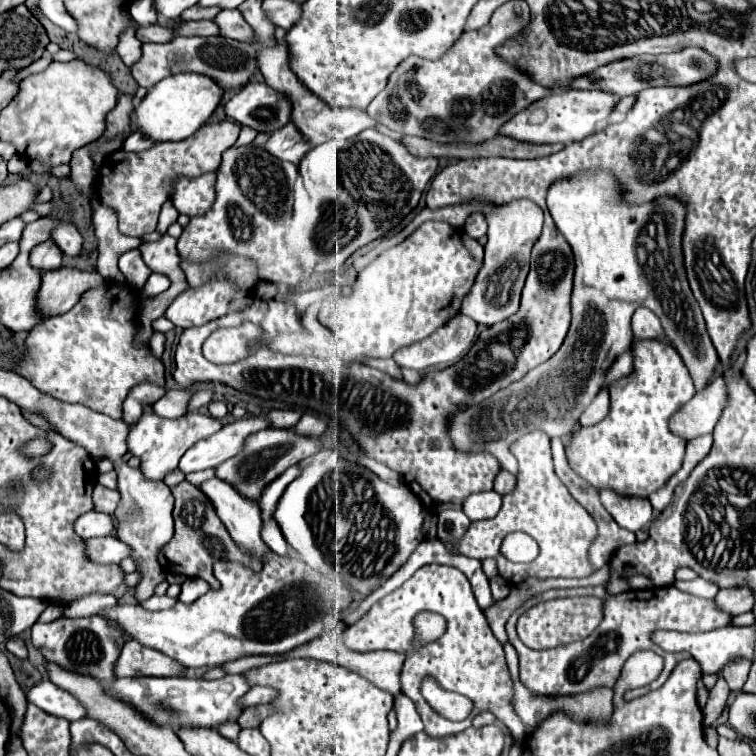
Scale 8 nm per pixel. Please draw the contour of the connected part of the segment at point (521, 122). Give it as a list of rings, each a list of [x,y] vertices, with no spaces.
[[[567,89],[565,93],[559,95],[545,95],[543,99],[535,101],[531,107],[523,109],[521,113],[513,115],[511,121],[507,121],[501,129],[499,135],[517,139],[517,141],[527,141],[533,145],[545,145],[545,143],[573,143],[581,141],[583,137],[591,135],[597,125],[607,121],[611,115],[611,109],[615,107],[619,99],[611,93],[603,91],[579,91],[579,89]]]

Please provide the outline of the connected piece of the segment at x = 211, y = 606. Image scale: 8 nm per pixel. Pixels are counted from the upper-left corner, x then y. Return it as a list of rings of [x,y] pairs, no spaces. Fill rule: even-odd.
[[[273,551],[265,553],[265,563],[259,573],[251,571],[249,567],[237,561],[217,561],[213,565],[213,572],[216,578],[219,578],[221,586],[219,589],[209,589],[191,605],[177,601],[173,609],[147,611],[141,605],[119,603],[115,607],[103,609],[99,617],[123,629],[127,637],[139,641],[145,647],[169,655],[171,659],[183,663],[185,667],[215,667],[245,655],[281,655],[287,653],[287,649],[293,649],[295,645],[303,645],[321,635],[323,629],[311,629],[311,627],[315,627],[315,623],[321,621],[323,613],[317,605],[315,593],[311,593],[307,565],[301,559],[297,559],[295,553],[289,555],[277,555]]]

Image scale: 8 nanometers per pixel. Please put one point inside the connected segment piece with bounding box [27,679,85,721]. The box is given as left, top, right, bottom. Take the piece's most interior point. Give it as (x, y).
(45, 695)

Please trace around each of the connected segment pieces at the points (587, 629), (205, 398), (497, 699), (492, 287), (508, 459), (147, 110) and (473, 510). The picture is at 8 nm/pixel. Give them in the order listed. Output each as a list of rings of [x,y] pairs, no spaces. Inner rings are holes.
[[[567,597],[567,599],[555,599],[541,605],[535,605],[533,609],[525,611],[517,623],[517,633],[521,635],[521,641],[525,641],[531,649],[549,649],[563,643],[573,643],[577,639],[589,637],[595,627],[603,619],[603,599],[597,597]]]
[[[197,391],[197,393],[193,393],[193,397],[189,401],[191,403],[187,405],[187,411],[195,411],[195,409],[199,409],[211,401],[211,393],[209,391]]]
[[[445,565],[421,567],[415,573],[415,577],[409,579],[409,583],[405,581],[405,585],[385,595],[359,621],[355,621],[345,629],[345,645],[353,651],[389,649],[389,651],[409,653],[399,673],[401,693],[415,703],[417,713],[425,723],[427,735],[447,737],[451,733],[465,731],[467,727],[471,727],[471,719],[475,715],[479,715],[481,711],[491,711],[497,717],[497,721],[501,721],[511,731],[511,737],[515,743],[519,743],[525,737],[525,727],[511,705],[513,681],[505,663],[503,647],[491,633],[486,617],[475,601],[471,584],[461,571]],[[419,611],[437,611],[439,615],[443,615],[447,621],[447,631],[441,639],[433,641],[431,645],[419,651],[413,651],[411,649],[413,617]],[[425,677],[435,679],[439,687],[445,691],[455,691],[469,697],[475,703],[473,713],[465,721],[447,721],[443,715],[431,709],[429,703],[423,699],[421,681]]]
[[[519,199],[513,201],[511,205],[503,205],[503,207],[491,207],[487,203],[469,203],[469,205],[449,205],[443,209],[423,209],[401,233],[393,235],[393,237],[383,237],[375,243],[375,249],[371,249],[367,255],[359,257],[355,267],[361,269],[367,263],[371,263],[381,251],[399,245],[403,239],[407,239],[419,225],[423,225],[425,221],[445,221],[451,227],[463,227],[465,217],[473,211],[483,211],[487,215],[487,223],[489,223],[489,239],[485,245],[485,259],[483,259],[483,269],[477,273],[475,283],[469,291],[469,295],[465,295],[463,303],[461,303],[461,313],[469,315],[473,321],[477,321],[479,325],[491,327],[499,321],[505,321],[507,317],[511,317],[517,309],[519,309],[519,297],[521,297],[521,289],[525,283],[525,277],[529,273],[529,255],[531,255],[531,245],[533,241],[539,237],[541,227],[543,225],[543,211],[527,201],[527,199]]]
[[[599,169],[553,183],[549,187],[547,207],[575,255],[573,321],[569,333],[549,361],[531,369],[505,391],[499,391],[497,397],[483,401],[483,407],[473,405],[457,413],[449,429],[457,449],[489,451],[499,459],[501,469],[509,473],[517,473],[517,459],[509,447],[525,435],[525,429],[543,429],[553,439],[571,435],[585,409],[581,417],[583,427],[597,425],[607,417],[609,391],[603,389],[605,373],[631,347],[631,315],[635,309],[649,307],[657,313],[665,335],[683,357],[699,391],[705,389],[717,365],[717,351],[683,269],[681,235],[685,207],[677,199],[665,197],[629,207],[621,201],[613,175]]]
[[[177,73],[159,81],[143,101],[133,109],[133,127],[155,143],[181,141],[191,137],[215,111],[223,97],[223,89],[209,77],[197,73]]]
[[[487,491],[487,493],[475,493],[471,497],[467,497],[463,512],[473,521],[477,519],[491,519],[499,513],[501,509],[501,495],[495,491]]]

